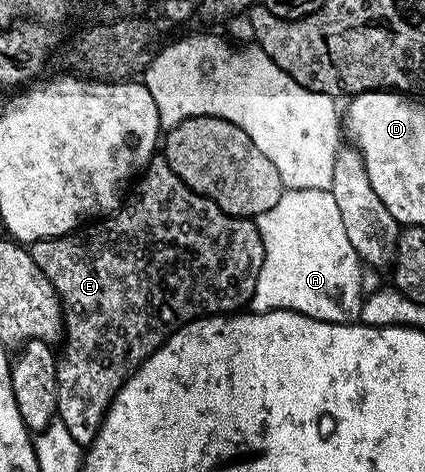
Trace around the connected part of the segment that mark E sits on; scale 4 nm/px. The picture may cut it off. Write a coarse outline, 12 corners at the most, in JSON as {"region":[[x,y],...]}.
{"region":[[152,157],[110,219],[30,242],[65,340],[57,420],[250,302],[265,247]]}

